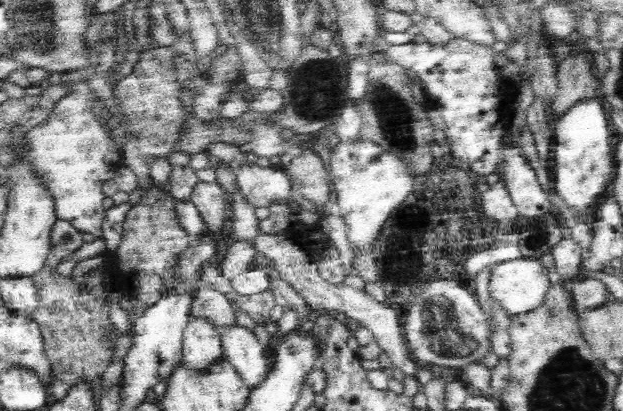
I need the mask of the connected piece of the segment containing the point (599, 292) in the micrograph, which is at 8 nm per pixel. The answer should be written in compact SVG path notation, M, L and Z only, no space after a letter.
M584 278L582 281L573 282L571 286L573 300L578 313L585 313L603 307L607 298L607 287L600 280Z

